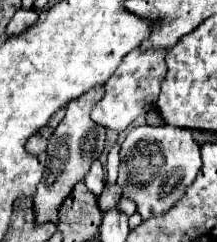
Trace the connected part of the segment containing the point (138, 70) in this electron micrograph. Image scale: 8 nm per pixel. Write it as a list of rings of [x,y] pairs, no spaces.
[[[135,49],[135,51],[127,53],[123,57],[121,65],[117,67],[117,71],[105,83],[105,97],[93,109],[91,119],[103,127],[123,131],[137,117],[141,117],[149,109],[153,109],[157,103],[157,97],[159,97],[161,81],[165,81],[165,73],[167,73],[165,57],[167,57],[167,49],[147,49],[147,51]]]

